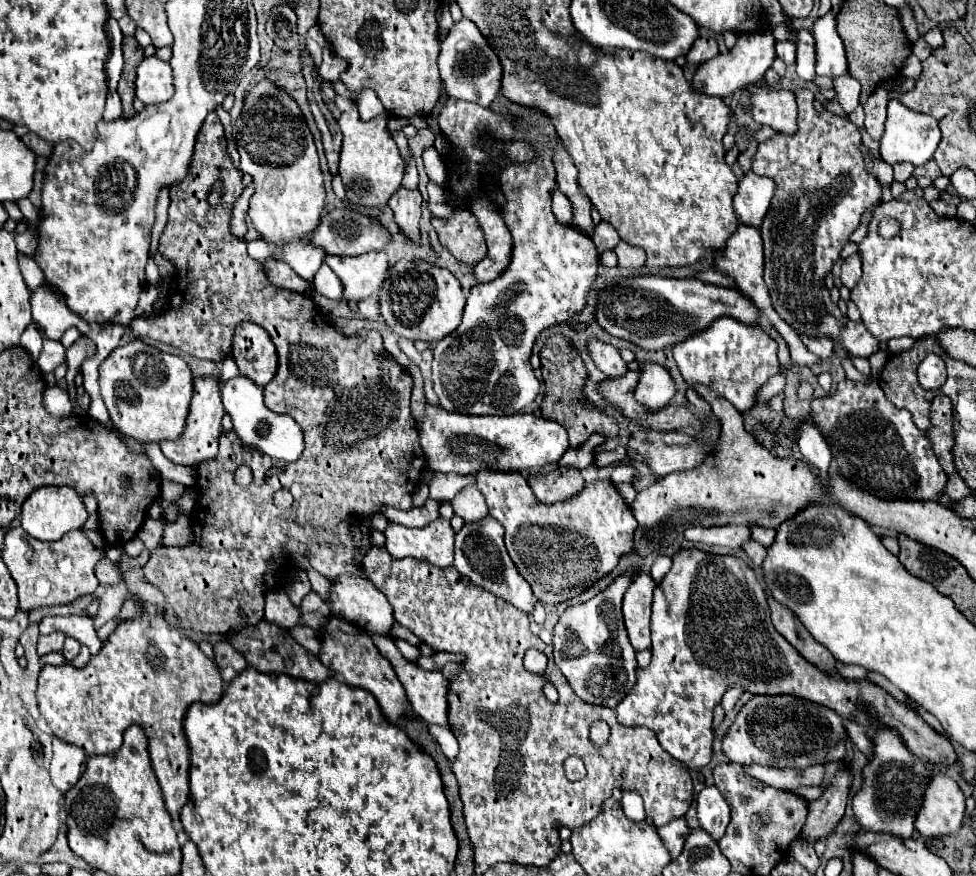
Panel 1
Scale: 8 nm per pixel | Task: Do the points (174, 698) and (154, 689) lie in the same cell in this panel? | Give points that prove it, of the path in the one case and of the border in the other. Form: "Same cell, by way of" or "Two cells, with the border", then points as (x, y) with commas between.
Same cell, by way of (162, 700)

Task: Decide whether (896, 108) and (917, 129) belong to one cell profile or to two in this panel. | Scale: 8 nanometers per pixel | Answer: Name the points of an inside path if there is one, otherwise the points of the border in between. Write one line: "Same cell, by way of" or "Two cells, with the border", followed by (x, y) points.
Same cell, by way of (908, 118)

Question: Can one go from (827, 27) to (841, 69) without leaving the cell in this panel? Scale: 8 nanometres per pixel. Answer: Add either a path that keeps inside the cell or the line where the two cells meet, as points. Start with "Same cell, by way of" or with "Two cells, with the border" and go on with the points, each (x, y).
Same cell, by way of (831, 55)

